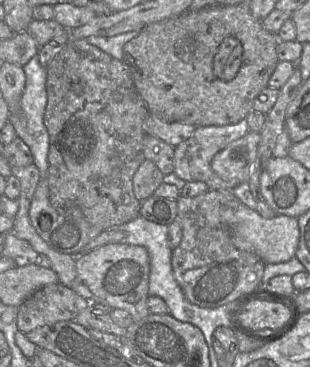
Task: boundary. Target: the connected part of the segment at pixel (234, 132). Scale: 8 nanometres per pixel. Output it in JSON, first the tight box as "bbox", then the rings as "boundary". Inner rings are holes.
{"bbox":[174,119,250,190],"boundary":[[[246,119],[235,124],[198,126],[193,134],[174,148],[174,173],[186,182],[202,181],[210,189],[232,190],[238,183],[222,179],[211,167],[214,156],[250,131]]]}

